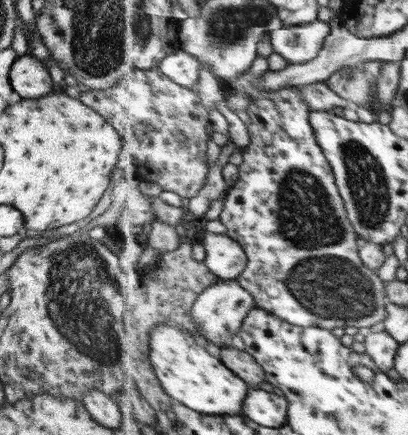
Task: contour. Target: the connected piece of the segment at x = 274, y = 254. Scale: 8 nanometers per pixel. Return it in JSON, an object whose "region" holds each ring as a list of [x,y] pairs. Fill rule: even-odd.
{"region":[[[259,57],[256,59],[253,67],[248,71],[242,73],[242,75],[231,82],[222,82],[223,88],[226,93],[239,89],[247,93],[250,98],[253,98],[254,103],[250,103],[247,114],[251,118],[251,122],[248,125],[248,133],[250,135],[250,144],[241,149],[243,162],[239,165],[240,177],[237,179],[235,186],[229,191],[229,195],[225,199],[225,208],[221,213],[219,221],[227,229],[226,233],[231,238],[234,238],[248,256],[249,262],[247,268],[242,272],[237,280],[240,285],[244,286],[255,299],[255,304],[258,308],[266,309],[270,313],[277,315],[280,319],[288,320],[288,323],[292,325],[299,325],[300,327],[320,327],[324,329],[334,329],[334,327],[369,327],[375,329],[375,325],[383,323],[387,319],[387,288],[386,283],[379,276],[377,270],[370,269],[360,256],[361,238],[359,233],[356,233],[351,219],[348,217],[348,210],[346,202],[340,193],[339,187],[335,180],[335,170],[331,166],[331,162],[328,161],[327,155],[320,147],[319,141],[316,139],[314,128],[312,127],[310,115],[312,113],[310,107],[304,103],[304,97],[299,86],[290,86],[282,88],[276,91],[265,92],[261,89],[254,88],[253,84],[257,83],[259,79],[269,71],[269,61],[267,58]]]}

